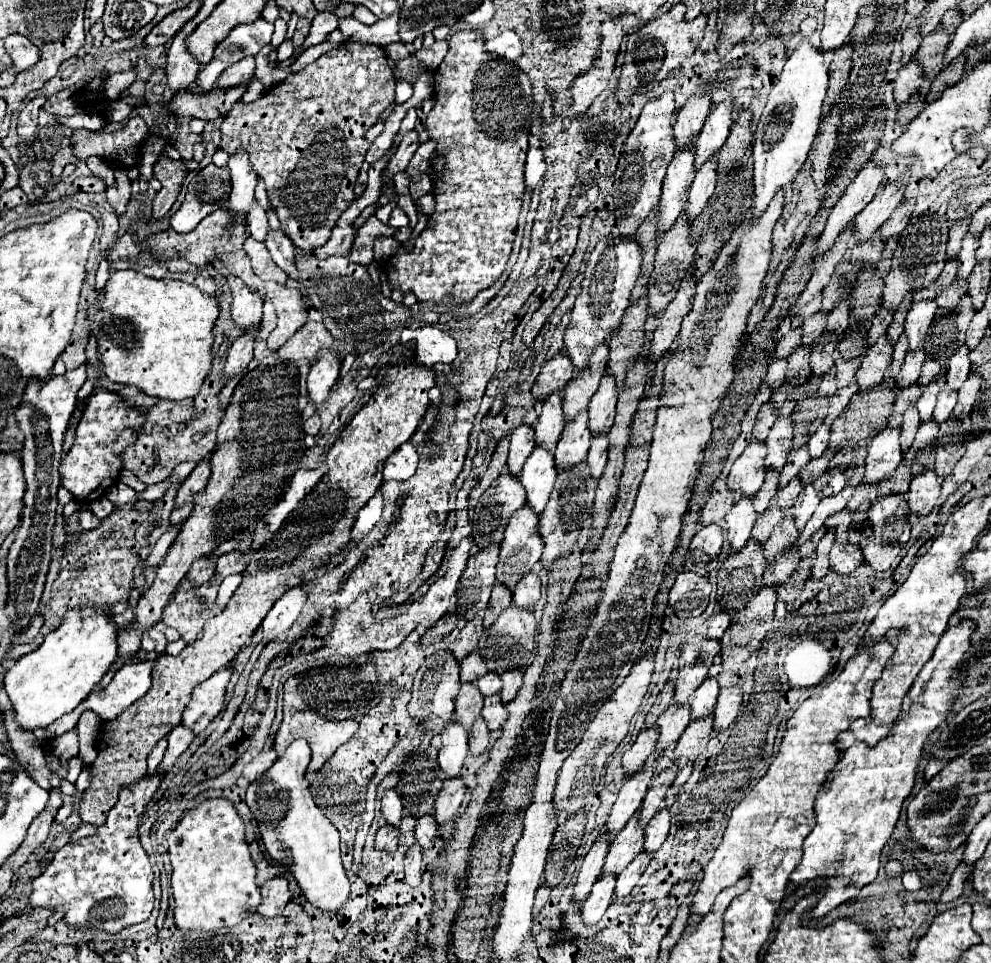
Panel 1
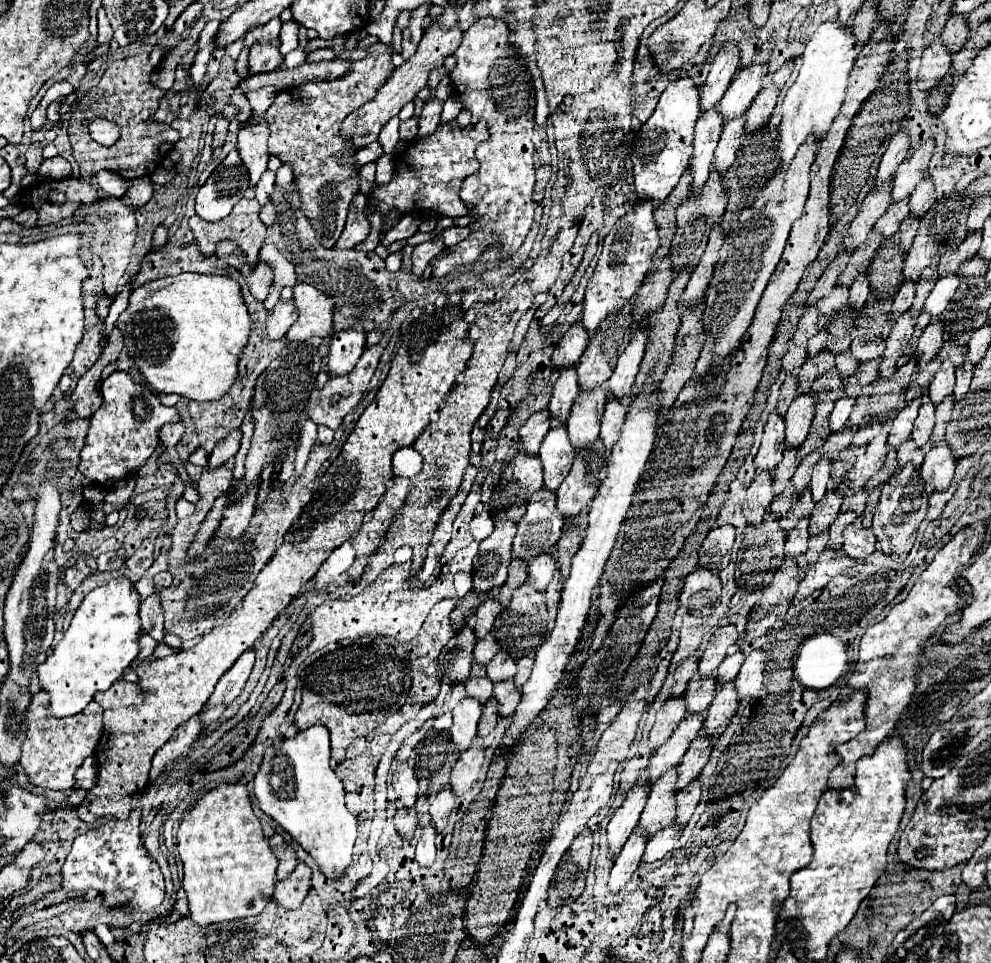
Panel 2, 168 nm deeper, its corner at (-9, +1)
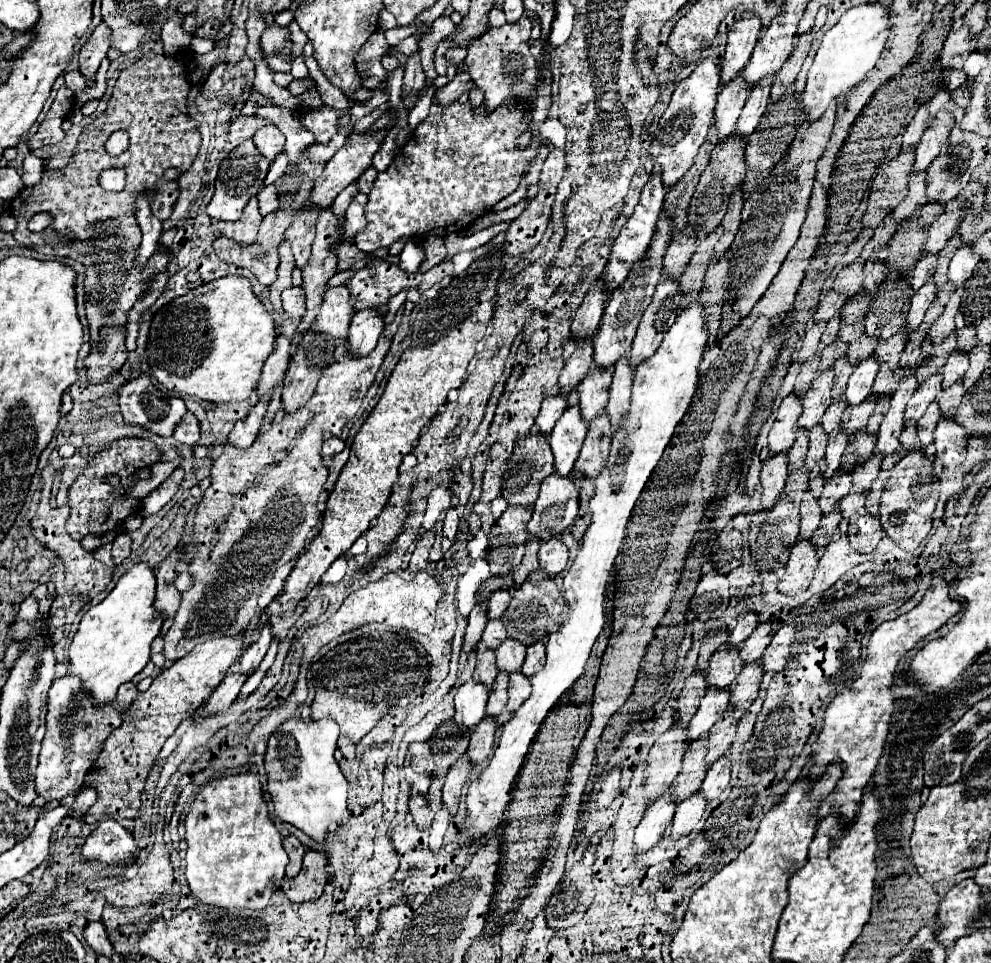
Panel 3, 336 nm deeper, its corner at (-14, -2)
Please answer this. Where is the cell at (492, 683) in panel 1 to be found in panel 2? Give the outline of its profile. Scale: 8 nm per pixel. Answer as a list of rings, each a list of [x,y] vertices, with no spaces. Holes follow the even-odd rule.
[[[498,653],[490,661],[490,665],[486,665],[486,673],[488,673],[488,677],[490,677],[492,683],[508,681],[516,673],[516,661],[510,655],[506,655],[506,653]]]

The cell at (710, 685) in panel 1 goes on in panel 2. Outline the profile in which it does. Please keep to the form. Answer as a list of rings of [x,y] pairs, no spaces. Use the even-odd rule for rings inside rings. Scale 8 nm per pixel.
[[[732,649],[732,651],[730,651],[730,655],[722,661],[722,665],[720,665],[720,667],[718,667],[718,671],[716,671],[718,689],[720,689],[720,687],[724,687],[726,683],[730,683],[730,681],[734,681],[734,679],[736,679],[736,675],[738,675],[738,671],[740,671],[740,667],[742,667],[742,661],[744,661],[742,653],[740,653],[738,649]]]

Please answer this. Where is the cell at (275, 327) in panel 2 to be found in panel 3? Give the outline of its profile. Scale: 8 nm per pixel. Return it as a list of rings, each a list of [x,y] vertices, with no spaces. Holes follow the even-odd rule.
[[[293,286],[283,290],[283,310],[289,316],[301,318],[305,314],[305,296],[303,296],[303,288],[301,286]]]

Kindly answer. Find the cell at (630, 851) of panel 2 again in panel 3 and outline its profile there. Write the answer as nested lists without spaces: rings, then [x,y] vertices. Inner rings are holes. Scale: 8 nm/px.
[[[671,788],[663,796],[657,796],[653,800],[653,804],[647,808],[641,824],[635,830],[635,846],[639,848],[639,854],[651,846],[655,846],[663,838],[667,826],[673,820],[675,808],[677,808],[677,804],[675,804]]]

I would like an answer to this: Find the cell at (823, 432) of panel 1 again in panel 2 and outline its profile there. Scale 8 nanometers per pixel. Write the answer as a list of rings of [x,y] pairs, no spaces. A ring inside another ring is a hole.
[[[844,395],[842,399],[836,401],[836,405],[834,405],[832,413],[830,413],[830,431],[832,433],[838,433],[846,425],[846,419],[848,419],[852,407],[854,407],[854,397]]]

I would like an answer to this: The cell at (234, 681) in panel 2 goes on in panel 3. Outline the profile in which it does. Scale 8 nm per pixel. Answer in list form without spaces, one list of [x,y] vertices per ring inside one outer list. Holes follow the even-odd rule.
[[[265,624],[265,626],[261,628],[259,638],[257,638],[249,648],[243,650],[243,656],[239,658],[239,660],[241,660],[241,672],[253,672],[253,670],[261,664],[267,648],[269,648],[269,644],[271,644],[271,640],[273,640],[271,626]]]

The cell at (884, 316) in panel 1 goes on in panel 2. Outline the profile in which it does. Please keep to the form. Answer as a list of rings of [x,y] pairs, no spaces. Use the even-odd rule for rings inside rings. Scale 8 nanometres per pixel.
[[[912,281],[902,283],[902,287],[900,287],[900,291],[896,293],[894,303],[892,303],[892,319],[896,319],[898,315],[902,315],[902,313],[906,313],[906,311],[910,309],[912,299],[914,299],[914,291],[916,291],[916,287],[914,287]]]

